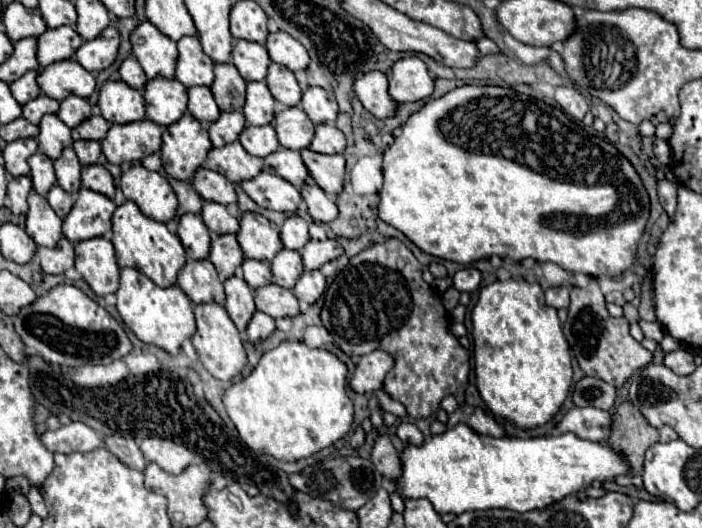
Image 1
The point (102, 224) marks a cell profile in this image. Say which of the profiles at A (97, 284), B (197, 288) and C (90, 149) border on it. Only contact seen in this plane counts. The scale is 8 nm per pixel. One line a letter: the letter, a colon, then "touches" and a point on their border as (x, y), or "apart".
A: touches (91, 237)
B: apart
C: apart

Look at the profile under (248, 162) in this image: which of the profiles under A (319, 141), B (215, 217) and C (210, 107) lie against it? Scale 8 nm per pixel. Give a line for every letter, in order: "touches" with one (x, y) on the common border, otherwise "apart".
A: apart
B: apart
C: apart

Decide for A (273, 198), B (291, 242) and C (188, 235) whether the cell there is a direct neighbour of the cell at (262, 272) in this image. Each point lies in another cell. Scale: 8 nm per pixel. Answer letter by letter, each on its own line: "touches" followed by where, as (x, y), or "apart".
A: apart
B: apart
C: apart

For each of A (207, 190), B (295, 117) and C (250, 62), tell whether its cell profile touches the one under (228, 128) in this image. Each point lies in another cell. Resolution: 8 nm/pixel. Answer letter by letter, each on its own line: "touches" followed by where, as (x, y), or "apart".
A: apart
B: apart
C: apart

